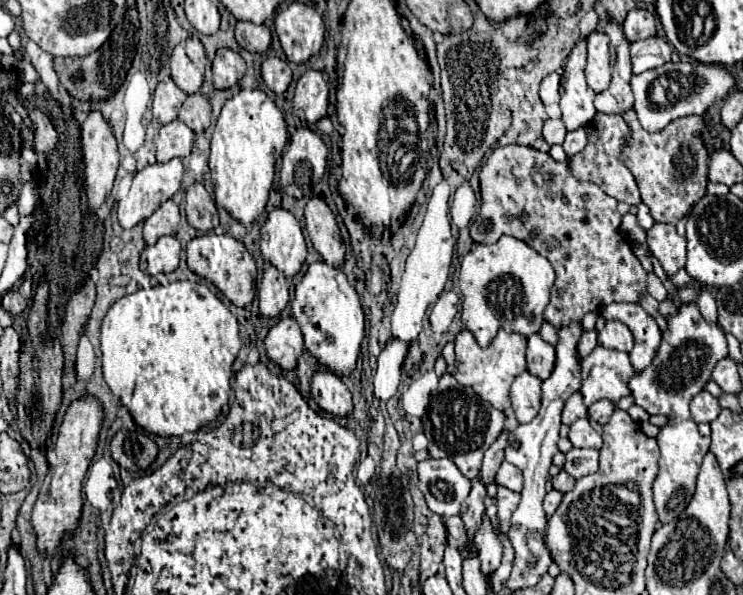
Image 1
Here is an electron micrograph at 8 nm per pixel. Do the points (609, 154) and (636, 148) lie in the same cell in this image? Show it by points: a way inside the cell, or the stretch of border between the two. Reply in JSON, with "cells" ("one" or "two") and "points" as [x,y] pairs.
{"cells":"two","points":[[621,114],[621,117],[629,126],[629,135],[627,135],[625,143],[622,144],[622,153],[619,159],[635,176],[642,202]]}

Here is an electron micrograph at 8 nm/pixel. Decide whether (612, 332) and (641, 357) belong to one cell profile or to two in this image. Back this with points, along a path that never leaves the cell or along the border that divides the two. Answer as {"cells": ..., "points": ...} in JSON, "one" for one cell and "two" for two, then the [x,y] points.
{"cells":"two","points":[[607,320],[621,321],[621,323],[627,325],[627,327],[631,330],[631,333],[633,334],[635,340],[635,344],[633,350],[629,354]]}

